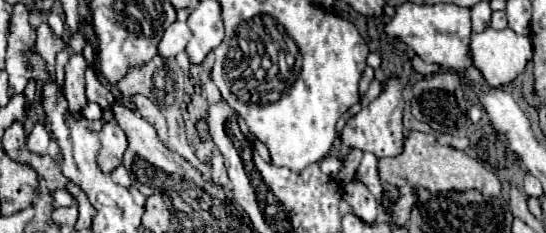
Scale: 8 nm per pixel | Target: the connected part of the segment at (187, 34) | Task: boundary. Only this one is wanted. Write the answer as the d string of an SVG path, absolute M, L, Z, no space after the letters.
M173 22L163 34L163 38L157 46L157 54L165 60L175 58L181 50L185 50L189 38L191 38L191 30L187 28L187 24L185 22Z

